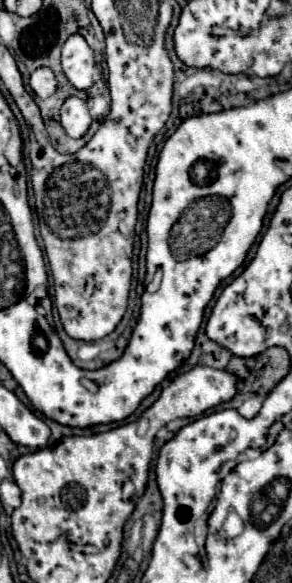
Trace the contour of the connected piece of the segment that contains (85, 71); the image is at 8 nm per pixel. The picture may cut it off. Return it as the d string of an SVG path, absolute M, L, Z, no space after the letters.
M80 33L68 37L62 47L62 71L76 89L88 89L94 83L94 51Z

